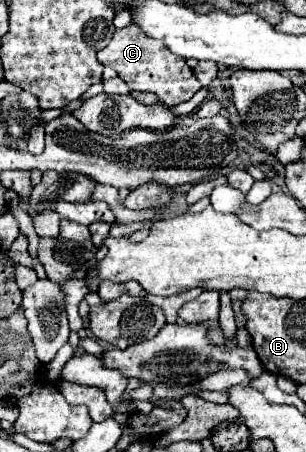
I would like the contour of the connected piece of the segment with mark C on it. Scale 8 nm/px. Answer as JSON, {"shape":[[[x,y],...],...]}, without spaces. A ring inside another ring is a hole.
{"shape":[[[135,23],[117,29],[111,43],[97,53],[97,61],[105,67],[115,69],[117,75],[129,85],[129,89],[155,93],[165,105],[177,105],[181,101],[187,101],[201,89],[201,83],[187,67],[185,59],[169,53],[161,39],[153,39],[141,33],[141,29]]]}

